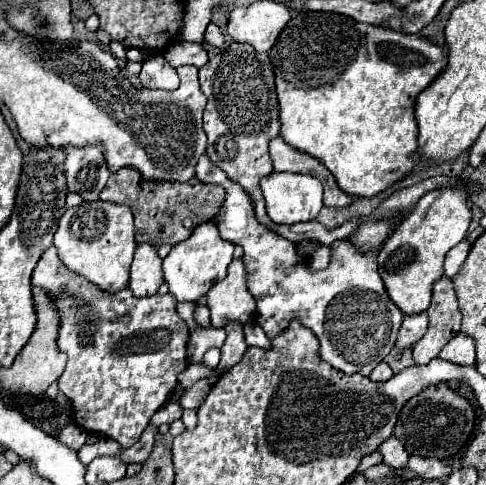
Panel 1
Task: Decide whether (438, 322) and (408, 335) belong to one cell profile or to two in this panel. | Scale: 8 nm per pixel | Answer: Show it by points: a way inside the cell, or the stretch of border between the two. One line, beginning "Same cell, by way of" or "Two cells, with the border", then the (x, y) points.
Two cells, with the border (412, 349), (425, 336), (428, 330), (428, 316), (426, 312)

